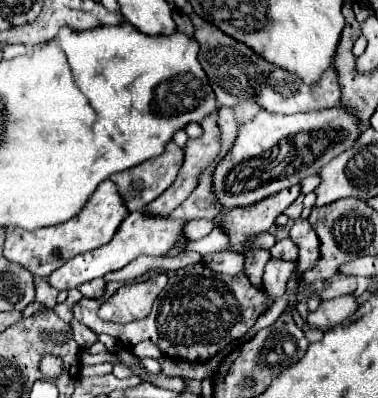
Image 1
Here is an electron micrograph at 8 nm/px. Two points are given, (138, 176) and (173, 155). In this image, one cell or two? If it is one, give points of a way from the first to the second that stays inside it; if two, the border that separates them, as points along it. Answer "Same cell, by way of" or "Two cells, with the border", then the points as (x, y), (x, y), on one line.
Same cell, by way of (155, 167)

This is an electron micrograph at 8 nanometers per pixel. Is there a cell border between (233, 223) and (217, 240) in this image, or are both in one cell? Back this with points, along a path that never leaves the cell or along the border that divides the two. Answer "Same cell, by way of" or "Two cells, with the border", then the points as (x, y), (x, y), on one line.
Two cells, with the border (219, 222), (221, 226), (226, 230), (226, 233), (228, 234), (230, 240), (229, 250)

